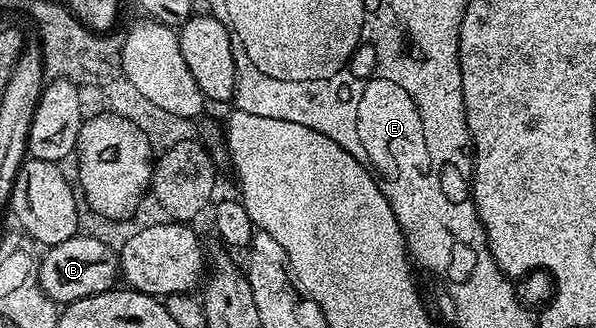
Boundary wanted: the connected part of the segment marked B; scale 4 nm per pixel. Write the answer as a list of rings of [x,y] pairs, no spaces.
[[[78,235],[63,243],[46,248],[45,258],[39,261],[37,274],[43,291],[54,303],[64,307],[71,301],[78,301],[91,295],[106,293],[119,281],[119,253],[99,239]]]

